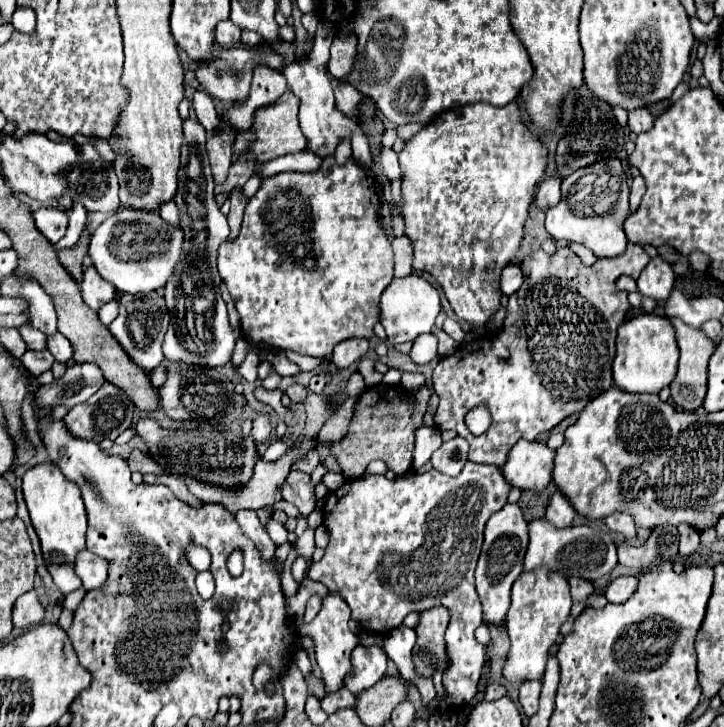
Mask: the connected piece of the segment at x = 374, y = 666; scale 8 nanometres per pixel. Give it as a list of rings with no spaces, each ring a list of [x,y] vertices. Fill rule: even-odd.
[[[358,646],[352,652],[352,664],[356,666],[356,674],[348,678],[348,690],[356,696],[364,688],[374,686],[378,680],[382,680],[386,672],[388,656],[384,654],[382,646]]]

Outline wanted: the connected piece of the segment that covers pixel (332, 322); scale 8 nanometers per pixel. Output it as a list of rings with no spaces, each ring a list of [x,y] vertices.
[[[334,156],[324,158],[322,166],[316,172],[280,172],[276,176],[264,178],[260,184],[260,190],[248,200],[246,212],[244,212],[244,222],[238,238],[234,242],[224,242],[218,250],[218,272],[222,280],[226,282],[232,300],[236,304],[236,310],[242,316],[242,334],[248,342],[252,344],[266,344],[278,350],[294,350],[298,354],[308,354],[314,358],[322,358],[324,366],[328,366],[328,358],[332,356],[332,350],[338,342],[352,338],[352,336],[362,336],[362,338],[372,338],[372,326],[380,320],[380,310],[376,302],[380,300],[382,290],[392,282],[394,278],[394,258],[392,258],[392,246],[390,240],[384,236],[380,222],[378,222],[378,208],[380,208],[380,194],[376,188],[374,174],[360,166],[354,158],[350,158],[346,164],[338,164]]]

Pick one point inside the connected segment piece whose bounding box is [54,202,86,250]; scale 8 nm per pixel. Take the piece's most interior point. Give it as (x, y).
(76, 219)

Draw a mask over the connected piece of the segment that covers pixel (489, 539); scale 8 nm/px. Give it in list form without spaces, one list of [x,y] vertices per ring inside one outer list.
[[[506,504],[490,516],[484,530],[484,544],[476,568],[476,592],[484,608],[484,622],[506,628],[506,612],[510,608],[510,588],[524,570],[524,554],[528,548],[528,522],[518,504]]]

